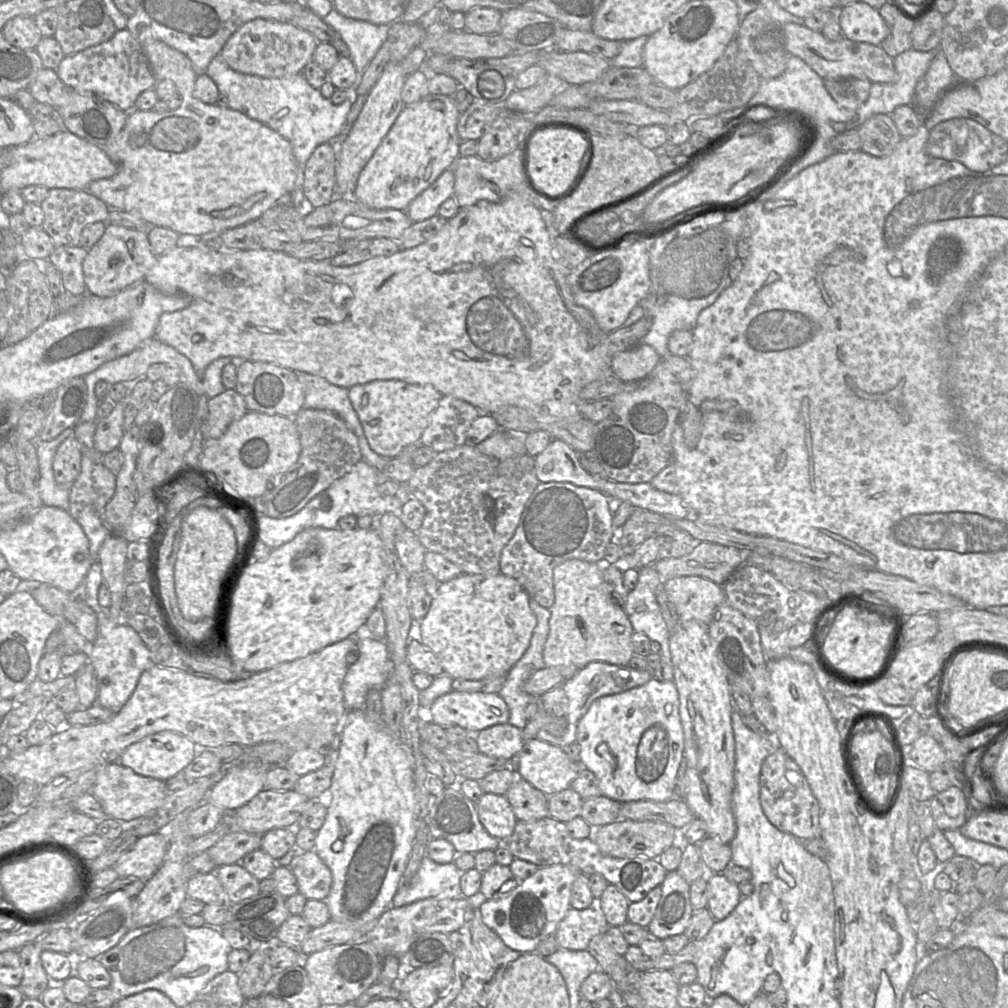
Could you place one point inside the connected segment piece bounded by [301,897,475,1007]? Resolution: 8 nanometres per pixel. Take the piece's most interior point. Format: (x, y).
(339, 974)

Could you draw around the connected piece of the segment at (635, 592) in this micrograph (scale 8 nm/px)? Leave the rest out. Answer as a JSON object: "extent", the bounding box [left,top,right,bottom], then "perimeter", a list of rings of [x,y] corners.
{"extent":[623,564,673,681],"perimeter":[[[650,564],[639,569],[638,581],[636,586],[629,591],[626,602],[623,606],[634,632],[644,633],[652,642],[659,644],[658,653],[661,661],[652,673],[652,678],[660,681],[672,681],[673,666],[670,653],[670,632],[667,623],[662,615],[661,606],[657,600],[657,589],[662,586],[662,578],[655,570],[654,565]]]}

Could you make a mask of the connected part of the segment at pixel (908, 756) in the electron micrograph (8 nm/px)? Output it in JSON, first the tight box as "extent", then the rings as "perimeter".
{"extent":[902,735,947,772],"perimeter":[[[922,735],[911,747],[902,751],[903,764],[917,766],[926,772],[933,772],[947,761],[947,755],[942,746],[931,736]]]}

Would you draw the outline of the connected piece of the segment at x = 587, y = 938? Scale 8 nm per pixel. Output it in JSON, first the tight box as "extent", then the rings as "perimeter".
{"extent":[554,905,609,950],"perimeter":[[[596,905],[583,910],[571,908],[557,926],[554,936],[559,949],[586,950],[594,937],[609,928],[603,913]]]}

